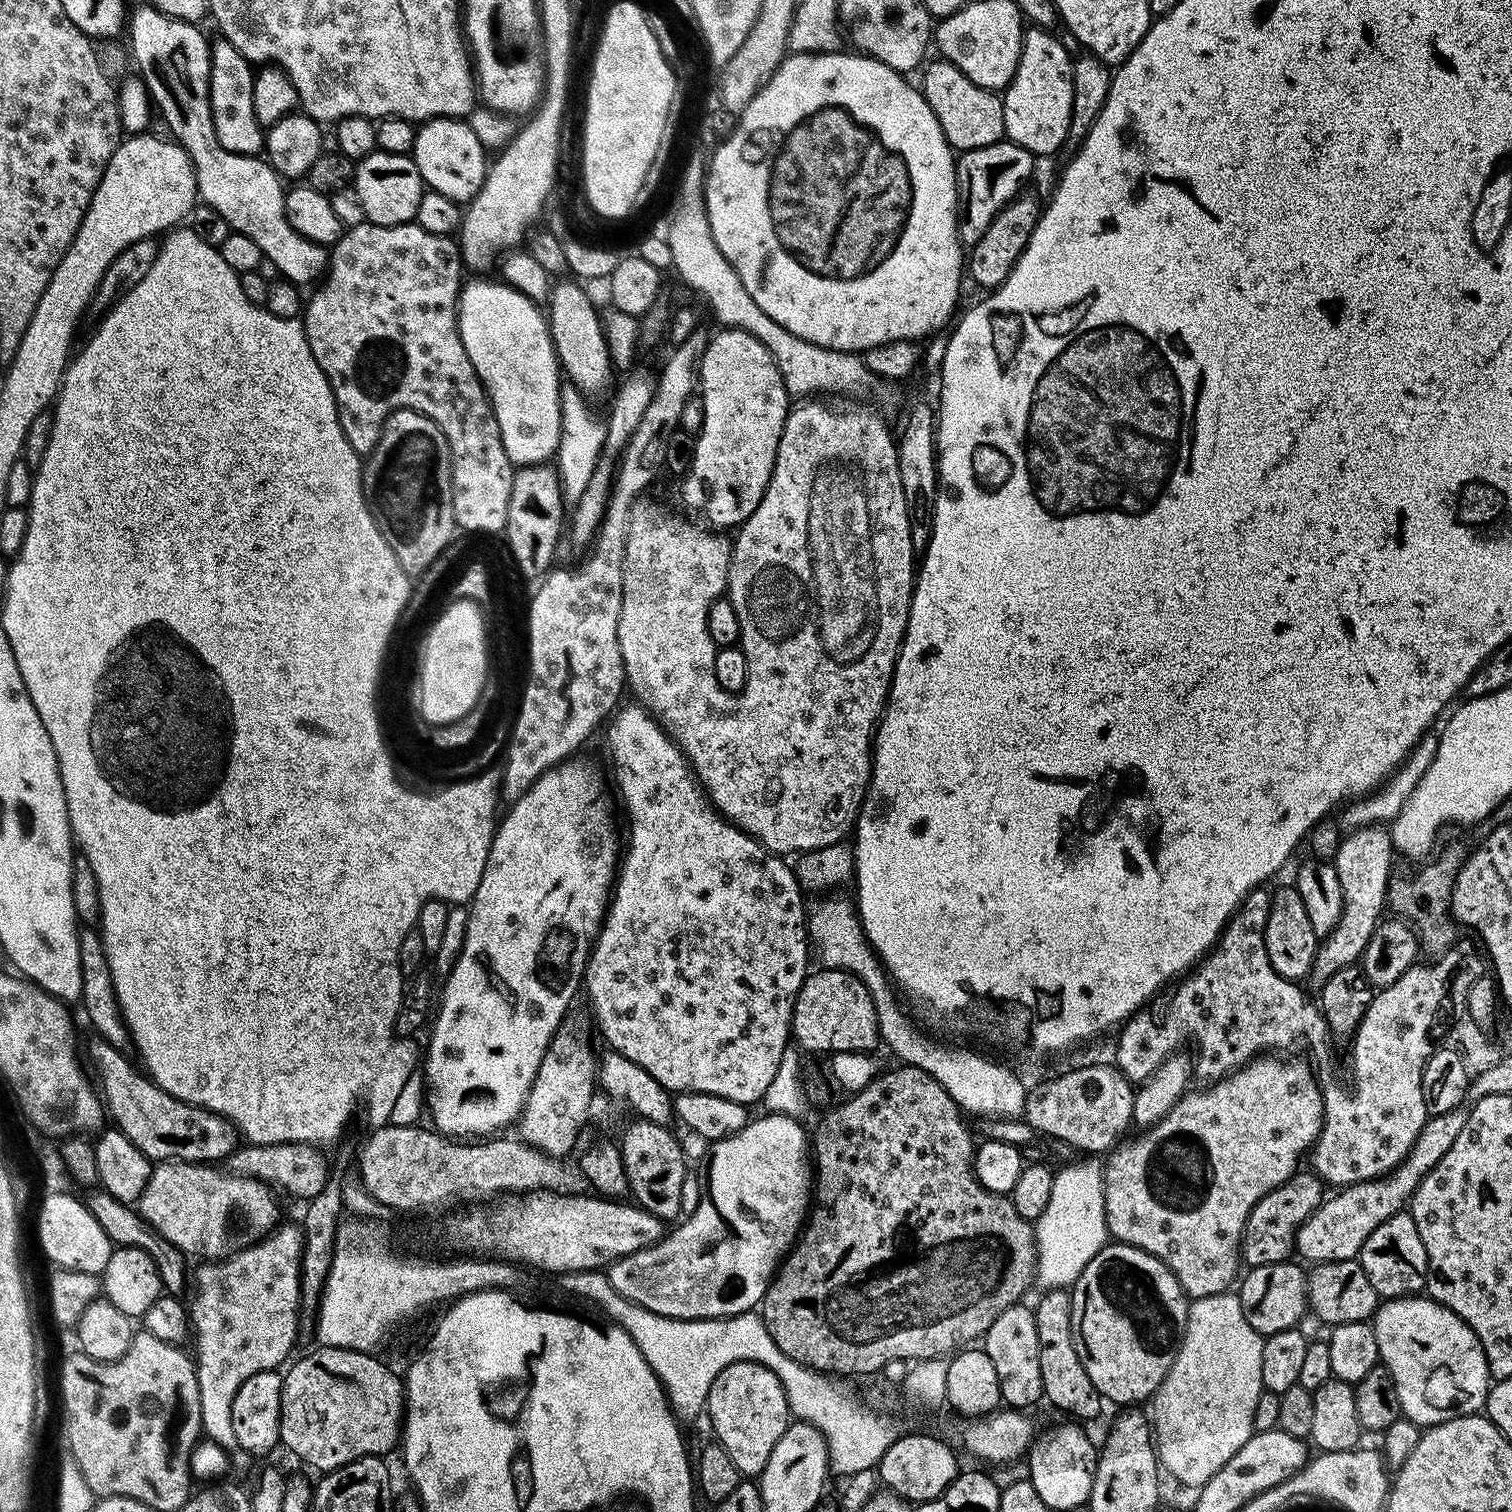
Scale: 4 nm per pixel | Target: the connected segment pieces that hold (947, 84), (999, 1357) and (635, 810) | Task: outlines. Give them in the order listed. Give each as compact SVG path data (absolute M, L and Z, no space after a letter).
M936 58L930 64L923 69L922 91L930 110L934 110L934 118L938 118L938 126L948 145L961 153L997 144L1005 139L1003 99L993 89L970 82L970 78L966 78L966 74L962 74L962 70L948 60Z
M1021 1302L1002 1310L1002 1314L994 1318L994 1326L990 1326L990 1330L982 1337L984 1352L990 1354L990 1362L994 1362L994 1370L998 1374L1000 1399L1012 1410L1028 1410L1031 1404L1044 1400L1036 1313L1029 1305L1027 1308L1026 1304Z
M636 702L631 703L624 709L621 707L602 728L604 752L612 759L616 788L620 791L620 800L624 803L625 814L628 815L628 836L626 832L626 847L618 865L616 883L608 901L608 911L604 914L600 933L596 935L596 943L588 953L588 965L584 968L582 988L585 993L588 991L592 1012L596 1015L596 1022L605 1042L608 1043L607 1047L630 1058L630 1062L642 1066L642 1070L650 1073L662 1087L668 1089L669 1093L718 1094L718 1098L730 1098L730 1102L752 1106L755 1100L756 1103L763 1101L767 1087L774 1081L778 1071L782 1052L790 1044L792 1007L798 990L810 971L810 941L806 901L804 902L803 896L805 893L797 879L797 873L791 867L788 869L788 864L784 861L787 859L768 851L755 838L736 827L731 820L724 819L723 814L712 805L712 801L700 787L700 782L692 771L692 765L688 763L687 756L680 751L672 736L657 723L648 708Z

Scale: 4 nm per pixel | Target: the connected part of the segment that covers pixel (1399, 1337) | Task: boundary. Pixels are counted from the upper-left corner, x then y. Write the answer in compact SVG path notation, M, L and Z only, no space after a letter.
M1424 1294L1388 1298L1376 1309L1370 1325L1377 1339L1379 1363L1388 1369L1398 1394L1403 1419L1421 1426L1441 1424L1459 1416L1471 1416L1485 1407L1490 1387L1486 1354L1470 1326L1446 1306Z

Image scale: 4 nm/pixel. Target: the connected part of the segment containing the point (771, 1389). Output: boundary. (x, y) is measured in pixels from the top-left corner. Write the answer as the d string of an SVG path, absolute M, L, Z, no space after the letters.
M734 1362L714 1378L706 1405L706 1420L716 1431L715 1439L730 1456L730 1462L745 1477L759 1477L770 1462L770 1450L778 1446L778 1438L788 1429L790 1413L782 1382L766 1366L754 1362Z

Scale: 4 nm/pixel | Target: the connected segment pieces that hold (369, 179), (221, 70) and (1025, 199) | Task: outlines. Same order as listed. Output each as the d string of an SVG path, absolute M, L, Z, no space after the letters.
M379 150L357 163L354 187L362 200L365 221L378 226L413 223L418 214L418 202L422 202L422 194L426 191L424 179L411 155Z
M216 38L210 45L212 65L209 72L209 104L212 107L218 142L228 152L259 157L265 151L266 132L260 127L258 118L254 118L253 65L228 40Z
M1025 190L1016 195L1003 210L986 226L986 234L978 238L978 242L971 245L966 256L966 272L972 275L972 280L983 290L995 290L1010 274L1010 270L1016 267L1018 258L1030 242L1030 234L1034 226L1040 220L1042 200L1039 200L1031 190Z

